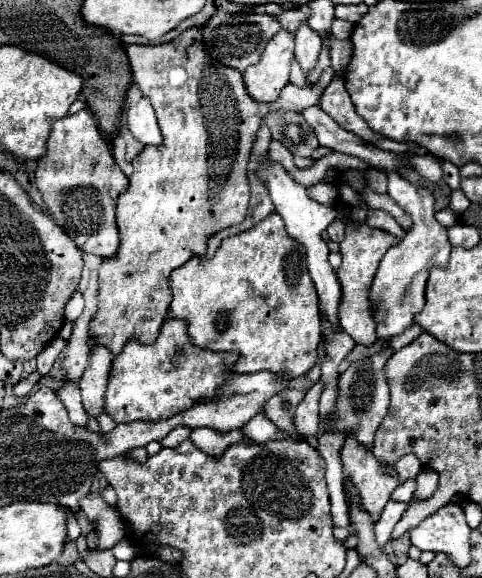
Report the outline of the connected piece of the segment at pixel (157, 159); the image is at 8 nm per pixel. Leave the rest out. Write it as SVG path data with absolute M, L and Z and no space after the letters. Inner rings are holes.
M198 26L188 28L168 44L130 44L126 54L134 82L140 86L142 94L150 98L156 110L164 142L160 146L146 146L132 160L134 172L130 176L130 186L122 196L118 196L116 208L120 248L116 256L104 260L100 268L98 312L90 324L90 336L94 342L98 340L100 344L106 344L114 356L122 350L128 338L152 342L158 336L172 300L168 284L172 270L186 264L192 256L204 256L208 236L244 220L250 198L250 186L246 180L248 152L262 120L262 106L246 92L242 72L226 66L214 68L214 58L208 56Z

